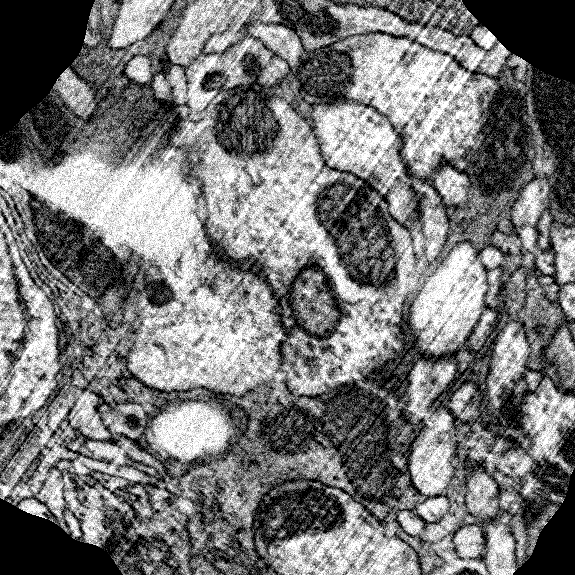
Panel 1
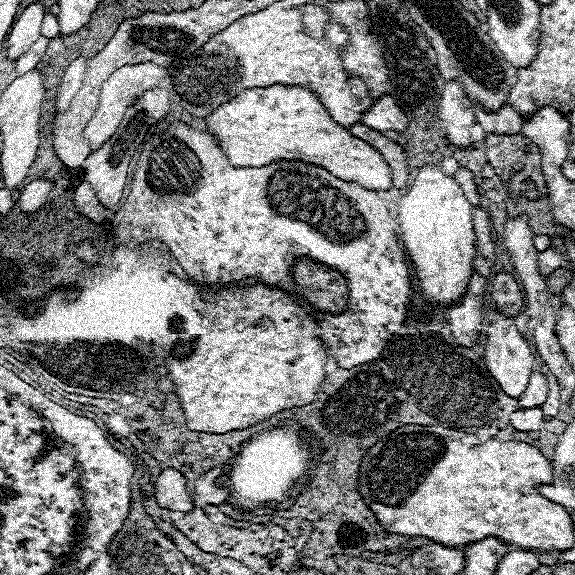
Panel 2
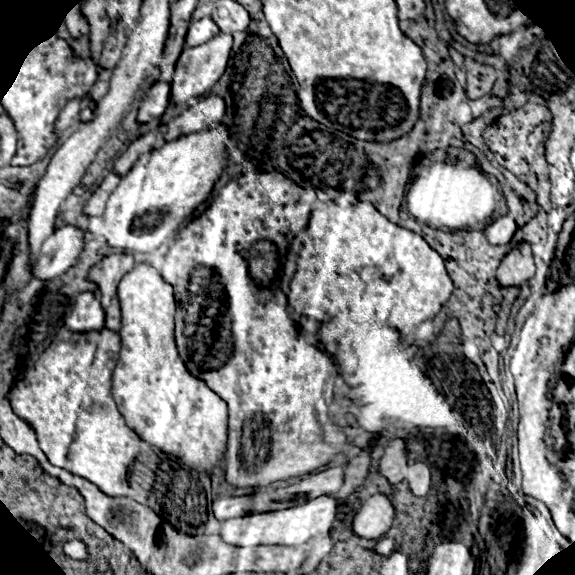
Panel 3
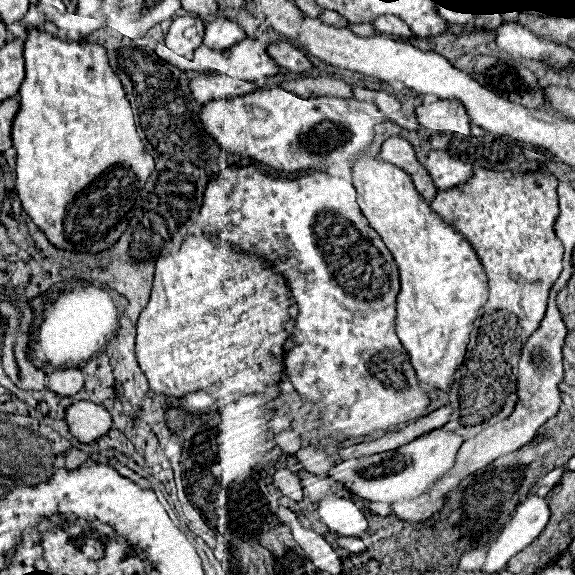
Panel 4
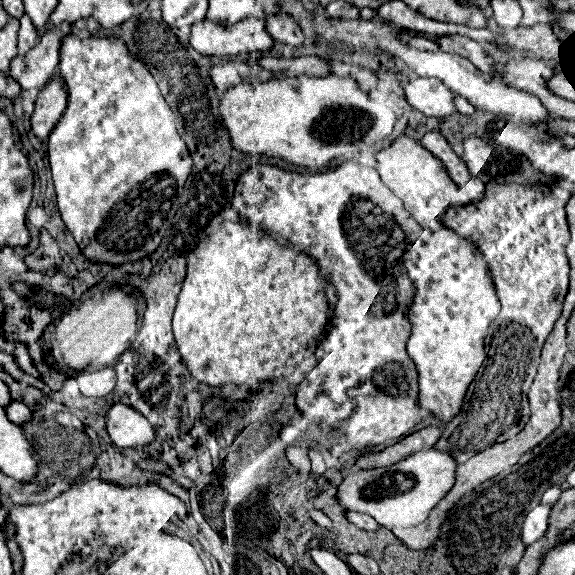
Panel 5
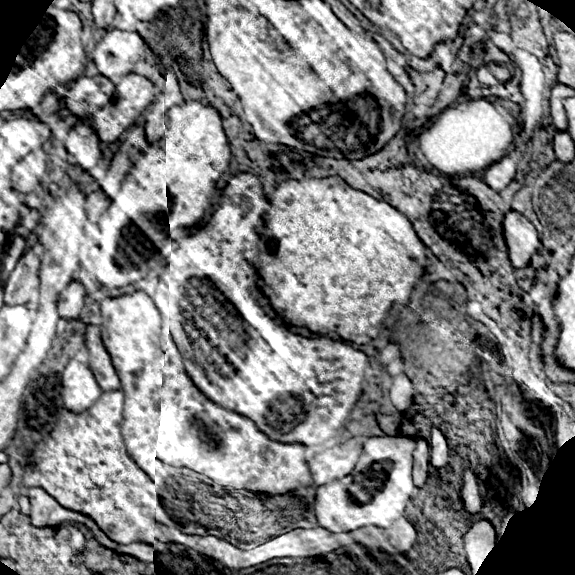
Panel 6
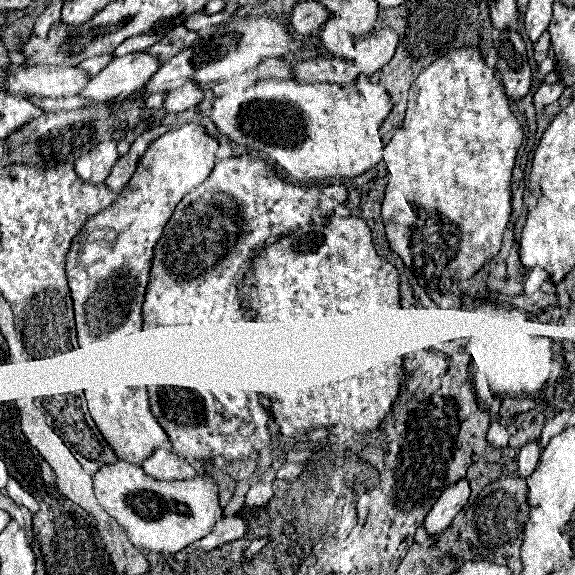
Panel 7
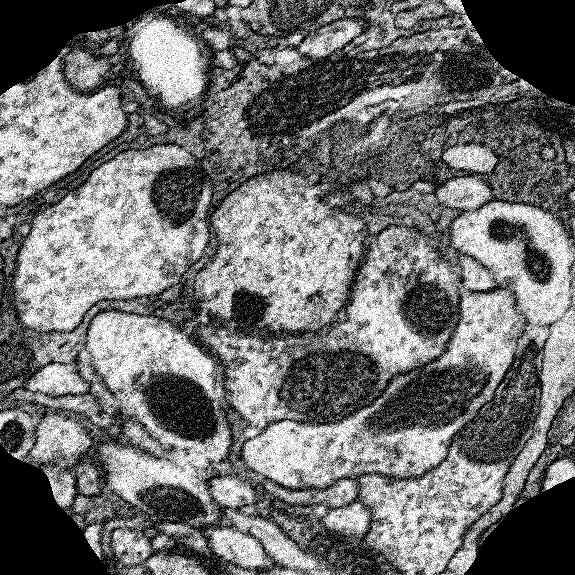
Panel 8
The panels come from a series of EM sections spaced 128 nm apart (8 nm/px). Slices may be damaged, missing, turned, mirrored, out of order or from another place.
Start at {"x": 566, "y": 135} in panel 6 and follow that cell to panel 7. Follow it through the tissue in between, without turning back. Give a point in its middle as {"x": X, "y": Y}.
{"x": 530, "y": 457}

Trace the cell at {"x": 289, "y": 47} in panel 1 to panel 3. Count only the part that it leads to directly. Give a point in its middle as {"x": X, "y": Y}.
{"x": 294, "y": 526}

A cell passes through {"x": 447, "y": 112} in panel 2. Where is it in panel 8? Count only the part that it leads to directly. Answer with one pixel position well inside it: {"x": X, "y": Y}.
{"x": 230, "y": 490}

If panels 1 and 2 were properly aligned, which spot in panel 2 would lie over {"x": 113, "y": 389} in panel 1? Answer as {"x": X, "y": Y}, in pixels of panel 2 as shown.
{"x": 192, "y": 465}

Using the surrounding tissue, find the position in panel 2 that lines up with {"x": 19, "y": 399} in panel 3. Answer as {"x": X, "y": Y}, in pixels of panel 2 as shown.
{"x": 365, "y": 7}

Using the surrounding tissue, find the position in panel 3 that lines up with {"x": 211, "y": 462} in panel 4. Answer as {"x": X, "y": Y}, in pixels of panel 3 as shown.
{"x": 445, "y": 391}

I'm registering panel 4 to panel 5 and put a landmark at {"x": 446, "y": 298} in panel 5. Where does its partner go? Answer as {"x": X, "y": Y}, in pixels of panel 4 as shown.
{"x": 439, "y": 280}

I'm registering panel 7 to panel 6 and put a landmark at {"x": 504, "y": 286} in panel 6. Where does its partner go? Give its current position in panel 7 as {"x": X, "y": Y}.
{"x": 408, "y": 509}

